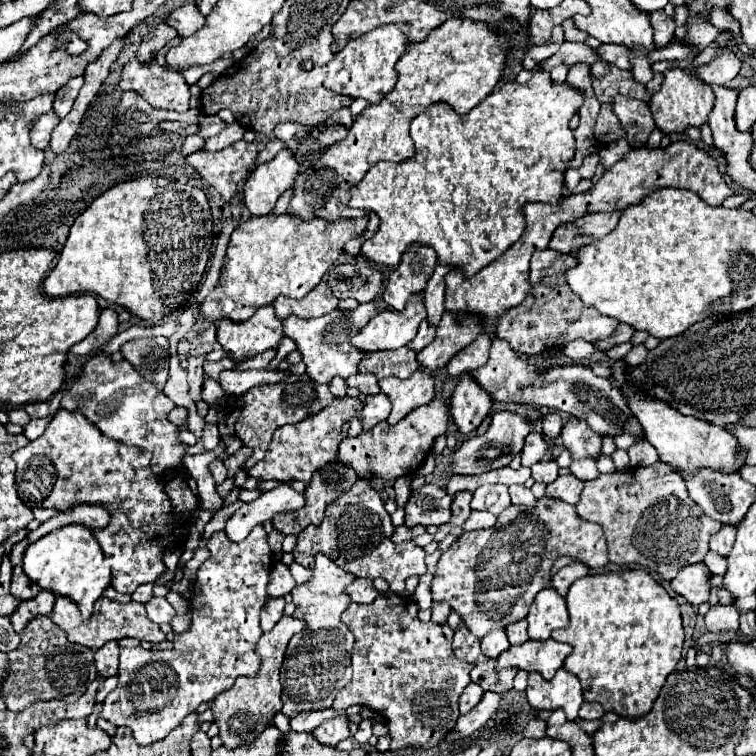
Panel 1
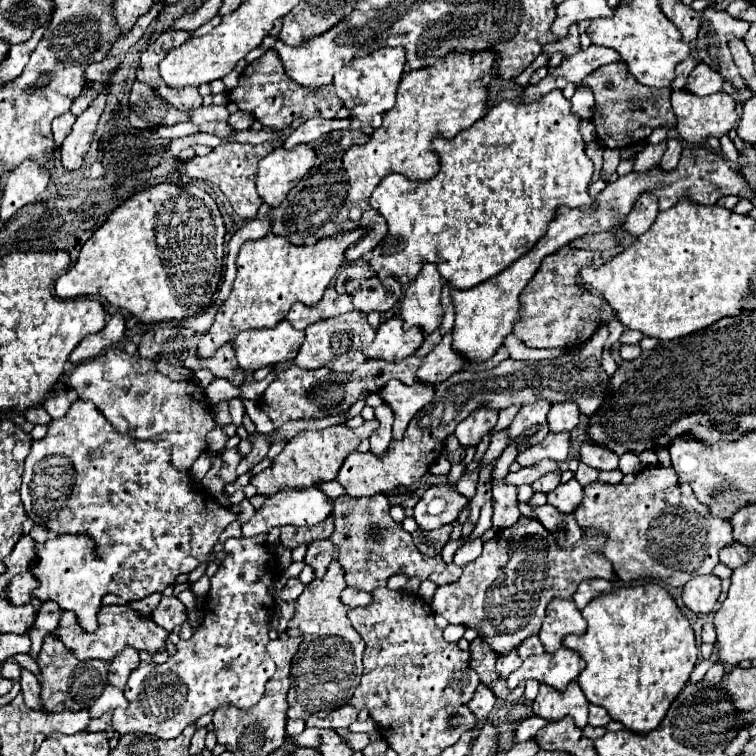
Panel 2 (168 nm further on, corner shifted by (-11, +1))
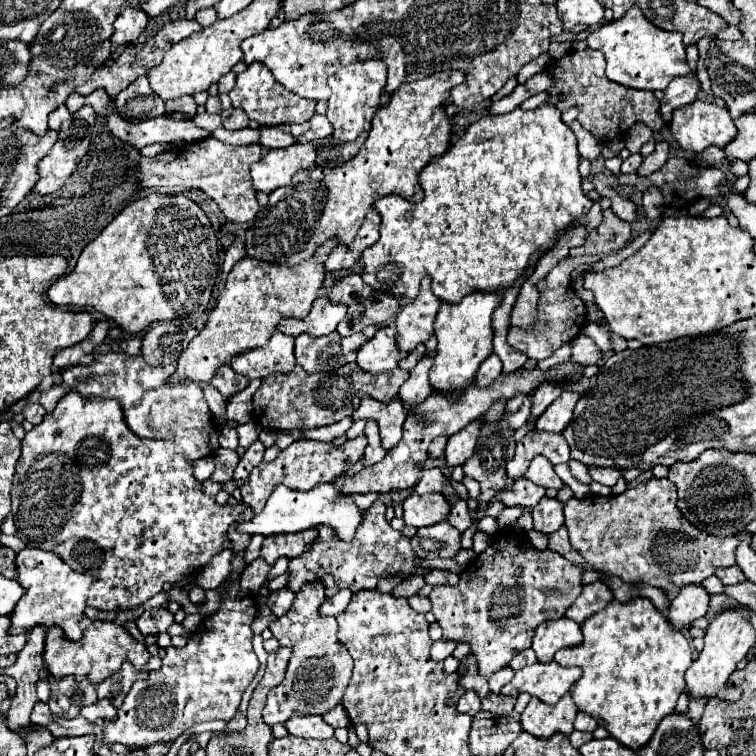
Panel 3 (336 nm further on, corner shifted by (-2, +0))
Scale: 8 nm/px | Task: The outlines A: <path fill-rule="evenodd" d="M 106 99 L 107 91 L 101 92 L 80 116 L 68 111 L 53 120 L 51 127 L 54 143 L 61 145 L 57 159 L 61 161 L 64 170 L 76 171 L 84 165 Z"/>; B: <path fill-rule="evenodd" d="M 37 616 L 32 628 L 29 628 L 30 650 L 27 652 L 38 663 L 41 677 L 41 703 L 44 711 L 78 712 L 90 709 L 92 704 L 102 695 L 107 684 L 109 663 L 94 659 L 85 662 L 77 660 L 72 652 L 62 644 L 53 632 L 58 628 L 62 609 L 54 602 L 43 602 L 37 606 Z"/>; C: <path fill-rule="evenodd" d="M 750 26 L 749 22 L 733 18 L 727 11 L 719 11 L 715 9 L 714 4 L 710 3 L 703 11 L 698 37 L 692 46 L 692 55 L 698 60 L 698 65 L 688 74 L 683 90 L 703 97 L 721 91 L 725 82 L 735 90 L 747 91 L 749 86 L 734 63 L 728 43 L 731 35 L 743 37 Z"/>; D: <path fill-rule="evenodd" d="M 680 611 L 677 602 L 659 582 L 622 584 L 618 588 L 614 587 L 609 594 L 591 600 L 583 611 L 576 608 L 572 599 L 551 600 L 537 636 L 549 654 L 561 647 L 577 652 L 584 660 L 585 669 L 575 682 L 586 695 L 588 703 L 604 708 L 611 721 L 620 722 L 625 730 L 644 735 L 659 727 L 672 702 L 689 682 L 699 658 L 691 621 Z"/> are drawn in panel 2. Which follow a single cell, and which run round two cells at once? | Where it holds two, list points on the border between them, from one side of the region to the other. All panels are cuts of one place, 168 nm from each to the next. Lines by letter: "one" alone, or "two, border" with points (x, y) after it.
A: two, border (77, 116), (73, 121), (71, 130), (61, 141), (61, 144)
B: two, border (52, 634), (50, 633), (43, 640), (35, 660)
C: two, border (698, 63), (702, 62), (709, 65), (720, 74), (724, 81)
D: two, border (581, 611), (581, 616), (586, 622), (585, 632), (568, 634), (562, 640), (563, 646)

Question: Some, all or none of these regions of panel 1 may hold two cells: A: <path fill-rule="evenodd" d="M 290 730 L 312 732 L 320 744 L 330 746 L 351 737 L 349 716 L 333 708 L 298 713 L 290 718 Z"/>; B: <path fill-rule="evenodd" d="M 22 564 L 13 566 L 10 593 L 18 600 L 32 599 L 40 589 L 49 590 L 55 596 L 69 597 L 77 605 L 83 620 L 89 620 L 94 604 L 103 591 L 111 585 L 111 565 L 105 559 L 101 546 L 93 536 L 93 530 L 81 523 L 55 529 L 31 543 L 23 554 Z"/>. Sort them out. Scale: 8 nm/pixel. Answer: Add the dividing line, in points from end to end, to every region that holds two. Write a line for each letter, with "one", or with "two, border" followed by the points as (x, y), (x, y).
A: two, border (343, 712), (323, 720), (312, 732)
B: two, border (22, 564), (24, 574), (40, 588)

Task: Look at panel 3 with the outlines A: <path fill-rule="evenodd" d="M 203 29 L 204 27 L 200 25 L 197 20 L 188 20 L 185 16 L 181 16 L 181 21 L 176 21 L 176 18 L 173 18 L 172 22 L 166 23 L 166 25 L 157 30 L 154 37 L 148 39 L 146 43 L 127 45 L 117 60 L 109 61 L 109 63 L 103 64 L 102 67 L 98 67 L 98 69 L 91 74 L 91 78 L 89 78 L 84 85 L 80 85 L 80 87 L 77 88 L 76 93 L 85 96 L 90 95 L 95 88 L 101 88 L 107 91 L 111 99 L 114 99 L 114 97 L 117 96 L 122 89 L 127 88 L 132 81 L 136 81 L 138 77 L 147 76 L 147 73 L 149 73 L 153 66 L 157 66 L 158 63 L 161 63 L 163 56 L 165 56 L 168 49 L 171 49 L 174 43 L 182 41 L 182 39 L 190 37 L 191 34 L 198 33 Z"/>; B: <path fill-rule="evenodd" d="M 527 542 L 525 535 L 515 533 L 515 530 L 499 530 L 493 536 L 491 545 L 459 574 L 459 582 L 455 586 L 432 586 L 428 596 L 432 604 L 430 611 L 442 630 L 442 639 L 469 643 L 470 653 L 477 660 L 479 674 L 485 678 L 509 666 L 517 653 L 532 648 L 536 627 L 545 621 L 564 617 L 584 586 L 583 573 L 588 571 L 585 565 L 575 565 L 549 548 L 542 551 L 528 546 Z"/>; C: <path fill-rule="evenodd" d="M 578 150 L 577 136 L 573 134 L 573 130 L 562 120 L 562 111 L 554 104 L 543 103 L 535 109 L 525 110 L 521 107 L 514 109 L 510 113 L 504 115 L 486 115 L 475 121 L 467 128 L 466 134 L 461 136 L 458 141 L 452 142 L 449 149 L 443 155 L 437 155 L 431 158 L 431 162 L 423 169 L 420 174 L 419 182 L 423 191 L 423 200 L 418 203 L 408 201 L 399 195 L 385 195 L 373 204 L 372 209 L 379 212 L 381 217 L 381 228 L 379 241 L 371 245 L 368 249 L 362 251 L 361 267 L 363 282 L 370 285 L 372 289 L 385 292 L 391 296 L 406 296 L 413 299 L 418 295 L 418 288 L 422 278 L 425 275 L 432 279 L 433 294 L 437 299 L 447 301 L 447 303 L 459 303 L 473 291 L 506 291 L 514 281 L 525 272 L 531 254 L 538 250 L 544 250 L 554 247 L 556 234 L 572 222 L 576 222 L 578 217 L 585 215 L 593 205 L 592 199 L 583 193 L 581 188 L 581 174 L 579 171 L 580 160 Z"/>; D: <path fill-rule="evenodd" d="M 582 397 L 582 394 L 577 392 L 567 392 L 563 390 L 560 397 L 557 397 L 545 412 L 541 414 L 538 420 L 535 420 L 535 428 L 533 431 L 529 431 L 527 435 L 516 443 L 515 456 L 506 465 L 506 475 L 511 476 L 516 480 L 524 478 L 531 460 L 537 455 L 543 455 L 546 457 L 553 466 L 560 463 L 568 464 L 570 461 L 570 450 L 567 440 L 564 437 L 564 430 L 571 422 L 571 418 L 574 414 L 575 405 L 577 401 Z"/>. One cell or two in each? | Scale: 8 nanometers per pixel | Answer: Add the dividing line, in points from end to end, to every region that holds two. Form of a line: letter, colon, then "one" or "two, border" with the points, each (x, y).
A: one
B: one
C: one
D: two, border (534, 429), (549, 431), (563, 432)

